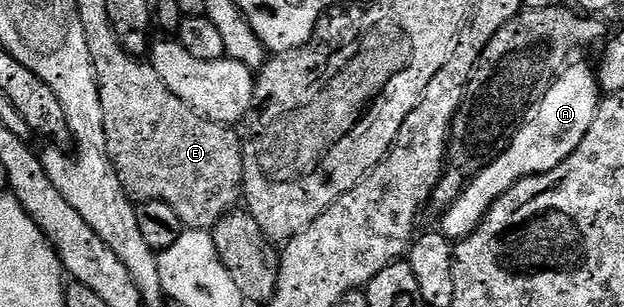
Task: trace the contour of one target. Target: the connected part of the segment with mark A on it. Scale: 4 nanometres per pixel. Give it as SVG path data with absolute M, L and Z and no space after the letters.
M574 64L562 69L554 77L554 84L544 94L544 98L534 109L532 115L511 138L504 151L489 166L479 172L466 189L456 198L454 205L447 212L441 213L440 231L451 242L463 240L478 229L479 224L488 214L488 210L516 182L529 176L539 176L548 170L556 170L588 134L592 118L600 103L600 89L595 69L586 64Z

